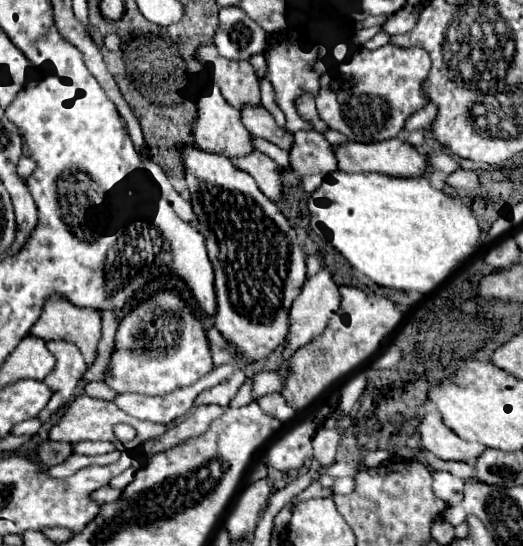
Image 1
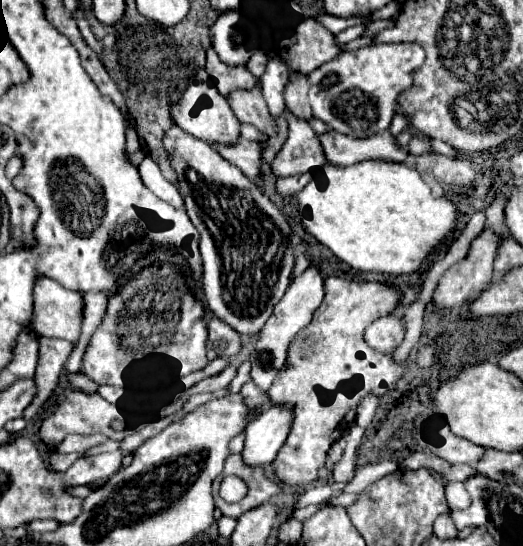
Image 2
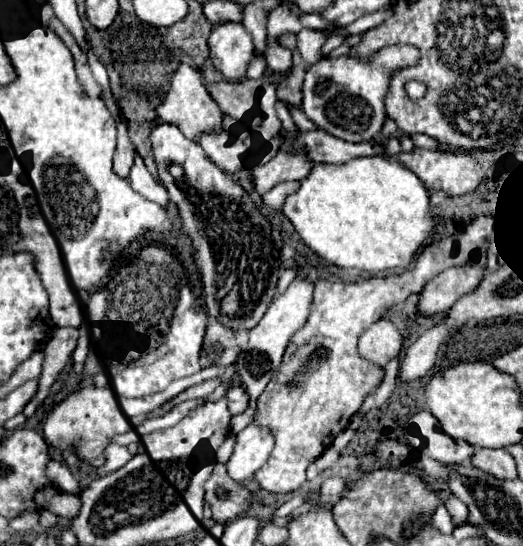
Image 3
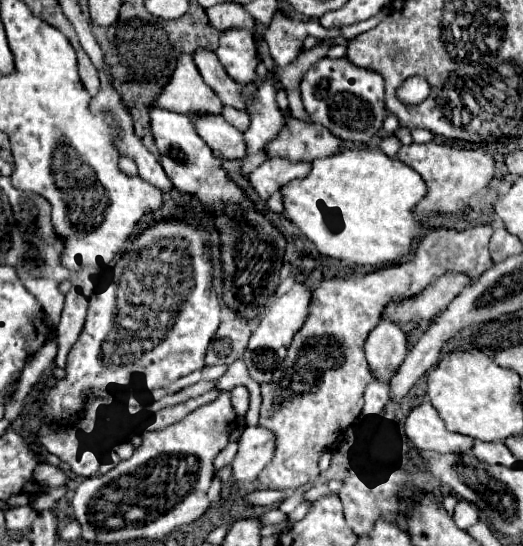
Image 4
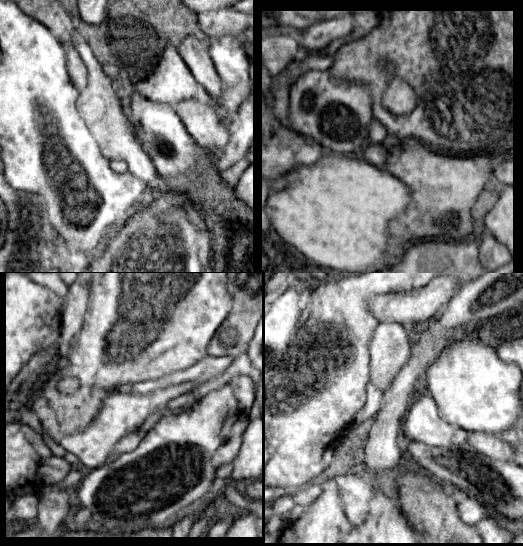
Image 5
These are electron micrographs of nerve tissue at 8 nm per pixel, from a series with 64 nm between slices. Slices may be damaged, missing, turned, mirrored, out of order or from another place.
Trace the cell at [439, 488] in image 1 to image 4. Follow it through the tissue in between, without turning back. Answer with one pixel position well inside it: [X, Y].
[465, 515]

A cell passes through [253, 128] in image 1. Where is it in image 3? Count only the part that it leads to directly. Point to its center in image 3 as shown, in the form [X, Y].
[241, 102]

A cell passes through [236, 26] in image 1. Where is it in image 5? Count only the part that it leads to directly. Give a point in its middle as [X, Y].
[230, 60]

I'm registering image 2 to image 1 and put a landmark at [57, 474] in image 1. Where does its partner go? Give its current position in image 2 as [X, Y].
[52, 470]

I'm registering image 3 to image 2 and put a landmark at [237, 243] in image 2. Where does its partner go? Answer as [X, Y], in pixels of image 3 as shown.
[228, 248]

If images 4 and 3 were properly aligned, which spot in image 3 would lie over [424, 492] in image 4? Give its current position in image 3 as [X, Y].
[418, 496]

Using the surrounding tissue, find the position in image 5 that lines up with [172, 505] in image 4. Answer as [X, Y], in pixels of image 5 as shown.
[178, 496]

